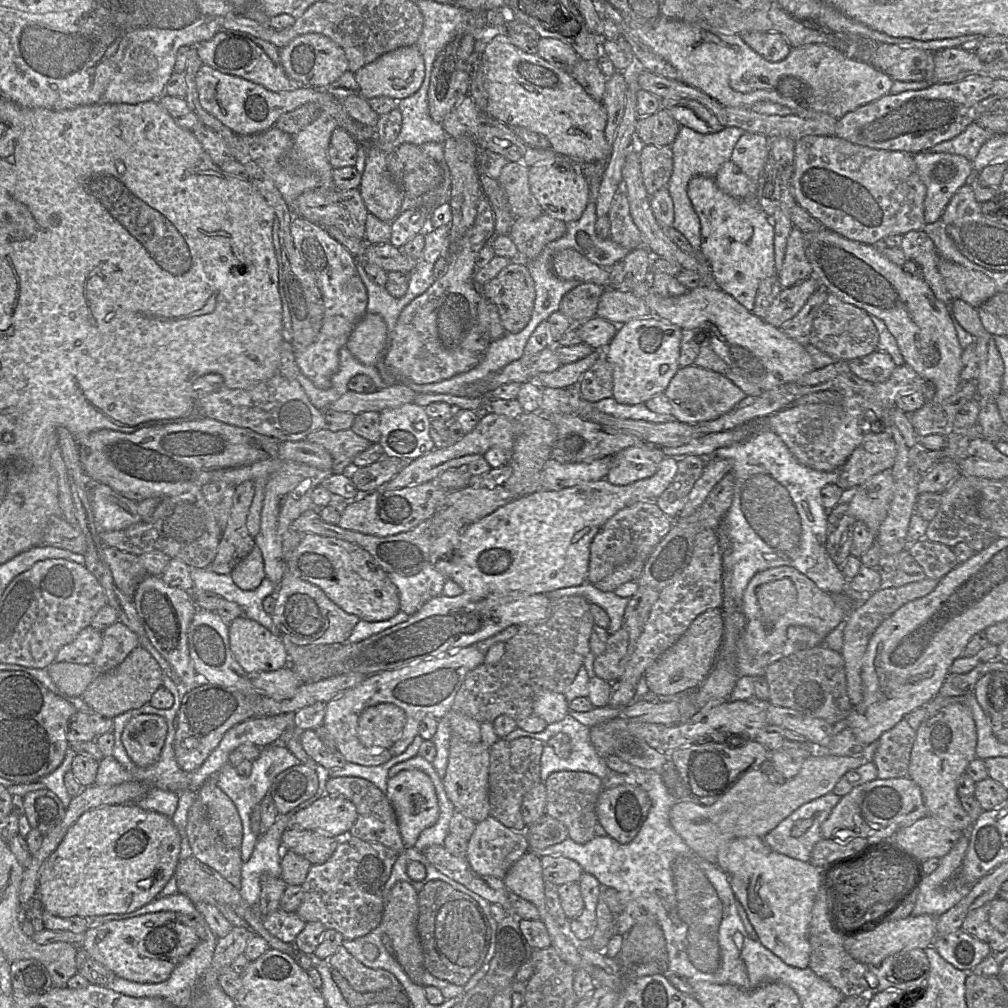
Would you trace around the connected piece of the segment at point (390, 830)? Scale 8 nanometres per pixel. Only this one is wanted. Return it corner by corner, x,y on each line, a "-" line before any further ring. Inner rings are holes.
330,777
326,783
326,794
347,798
355,805
357,816
348,832
348,837
378,842
399,853
406,849
399,833
397,818
390,801
385,792
372,782
360,777

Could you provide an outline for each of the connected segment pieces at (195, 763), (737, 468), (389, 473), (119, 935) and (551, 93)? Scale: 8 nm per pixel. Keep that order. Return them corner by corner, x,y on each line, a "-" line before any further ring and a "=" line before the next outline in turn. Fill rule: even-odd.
349,673
333,676
316,682
303,683
296,693
286,699
276,700
268,696
249,698
235,688
204,683
189,691
183,691
181,705
177,714
177,728
174,739
175,758
180,768
186,772
195,772
218,747
224,734
235,725
257,717
274,716
289,713
315,704
327,703
345,691
357,686
367,676
=
769,430
761,431
746,441
718,448
703,460
706,463
712,459
728,460
731,464
730,472
734,477
732,503
723,520
728,537
728,548
723,551
723,602
720,608
723,614
724,633
713,669
719,658
725,660
725,668
734,668
738,677
728,701
750,701
754,699
755,677
764,676
765,672
765,668
750,658
743,639
746,618
742,611
742,598
750,579
760,571
786,565
806,575
821,590
831,595
842,593
848,587
849,581
826,549
829,511
819,503
821,489
826,485
837,484
840,470
823,472
800,464
783,441
=
383,454
377,461
368,466
353,468
349,477
361,494
376,491
376,489
392,479
409,461
389,457
=
161,911
92,926
85,931
81,948
96,962
114,972
117,977
137,983
159,983
167,980
173,969
204,938
204,927
193,917
179,912
=
507,34
496,35
481,53
488,94
486,113
507,126
521,126
547,138
550,148
560,156
569,156
583,162
602,162
608,153
605,137
607,114
601,102
589,96
570,73
550,64
537,54
526,53
514,46

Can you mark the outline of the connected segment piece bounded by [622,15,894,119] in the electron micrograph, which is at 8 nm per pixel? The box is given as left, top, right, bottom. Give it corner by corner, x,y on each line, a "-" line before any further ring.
627,15
624,22
640,40
671,64
679,73
680,80
704,92
719,103
729,107
748,106
768,101
790,109
804,108
824,112
839,119
846,113
890,94
894,80
870,64
847,57
843,52
825,44
808,44
791,48
786,58
769,62
750,48
737,34
722,34
704,22
688,23
678,20
661,21
655,25
639,25

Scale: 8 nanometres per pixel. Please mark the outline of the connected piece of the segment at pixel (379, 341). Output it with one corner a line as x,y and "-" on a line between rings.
366,313
353,329
345,347
362,364
375,366
384,357
388,329
378,314

